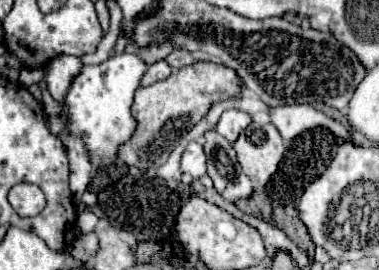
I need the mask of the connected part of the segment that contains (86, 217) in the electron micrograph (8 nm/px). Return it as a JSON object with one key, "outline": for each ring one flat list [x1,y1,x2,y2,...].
{"outline":[[84,210,84,212,78,214,78,228,80,228,82,234,92,232,94,226,96,226,96,222,98,222,98,216,94,212,90,212,90,210]]}

